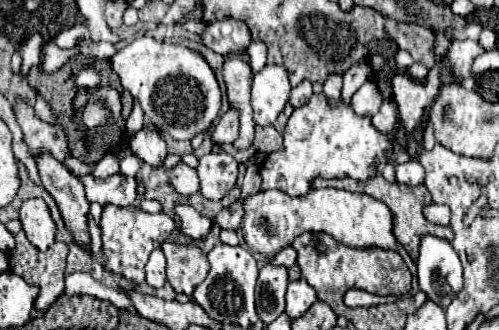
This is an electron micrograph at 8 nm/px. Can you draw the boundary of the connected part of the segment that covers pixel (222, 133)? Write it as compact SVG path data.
M230 109L222 115L220 123L212 133L214 143L234 143L238 139L238 111Z

